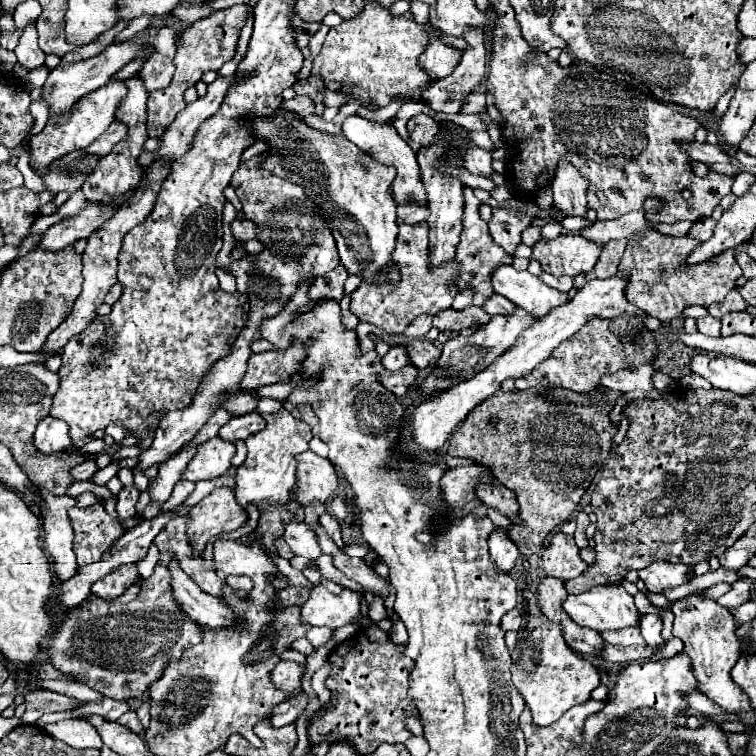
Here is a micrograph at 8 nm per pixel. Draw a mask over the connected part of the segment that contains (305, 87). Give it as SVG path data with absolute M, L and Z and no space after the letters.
M312 76L312 78L308 78L308 80L298 80L296 84L294 84L294 90L296 90L296 94L306 94L306 96L310 96L314 102L316 102L316 110L314 110L314 114L318 114L318 116L322 116L322 112L324 112L324 104L322 104L322 96L320 96L320 90L324 88L324 82L322 82L322 78L320 76Z

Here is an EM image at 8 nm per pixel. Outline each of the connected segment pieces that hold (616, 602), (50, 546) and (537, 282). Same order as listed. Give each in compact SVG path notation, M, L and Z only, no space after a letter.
M596 586L564 600L564 610L576 624L596 632L638 626L640 614L634 598L618 586Z
M36 488L42 494L42 500L46 500L40 510L44 516L44 546L50 554L52 568L60 580L68 580L76 574L76 556L72 552L72 538L74 530L68 520L68 510L74 508L76 500L70 496L54 496L42 488Z
M500 264L494 270L494 276L490 276L490 280L494 292L526 308L536 318L542 318L552 308L568 302L568 296L564 292L546 286L538 276L532 276L528 270L520 272L510 264Z

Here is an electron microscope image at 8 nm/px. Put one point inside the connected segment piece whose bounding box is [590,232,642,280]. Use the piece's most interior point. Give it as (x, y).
(610, 257)

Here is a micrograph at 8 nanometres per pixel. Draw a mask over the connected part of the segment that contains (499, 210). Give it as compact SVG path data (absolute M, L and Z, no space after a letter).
M502 206L492 209L492 217L488 221L490 236L508 254L516 252L518 244L521 243L521 233L528 226L530 226L528 216L519 218L514 215L505 215Z

